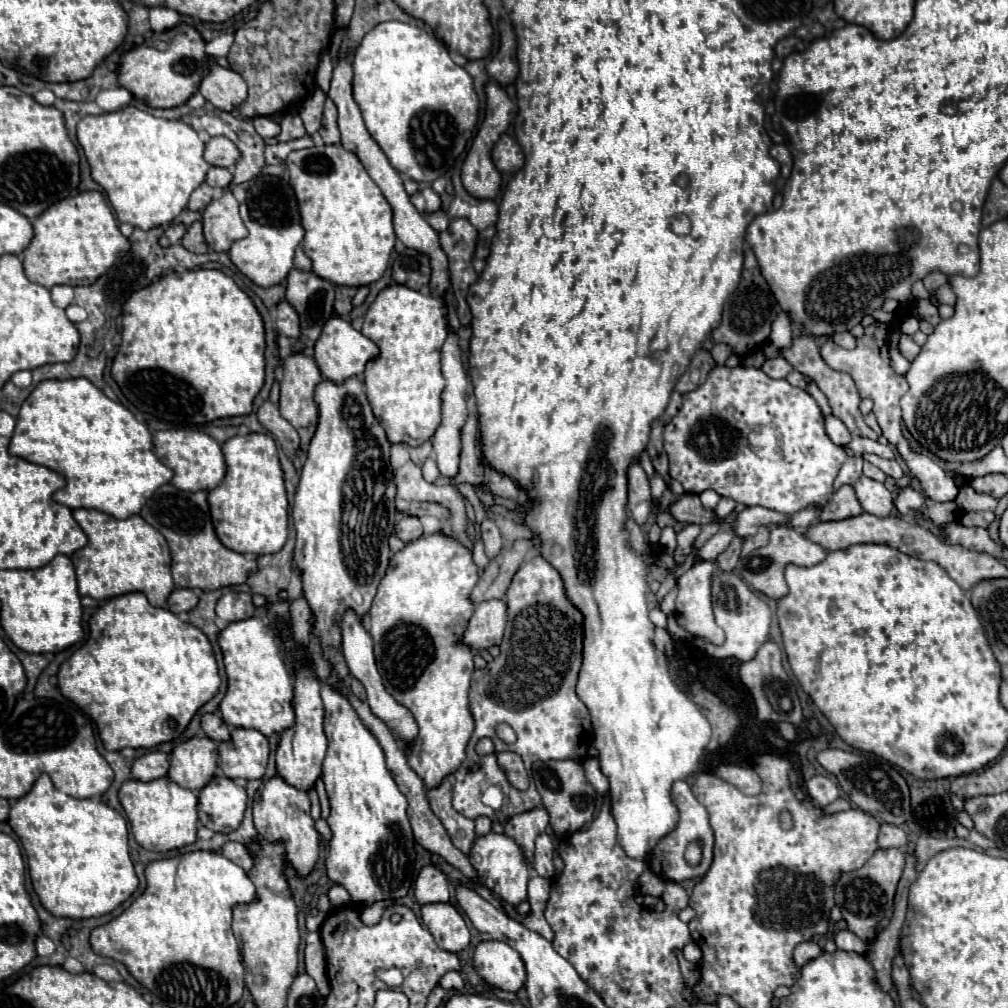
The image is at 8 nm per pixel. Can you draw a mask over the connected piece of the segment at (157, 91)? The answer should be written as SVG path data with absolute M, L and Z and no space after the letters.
M182 22L164 32L162 38L162 46L134 46L130 52L122 54L118 66L118 84L142 98L150 108L174 108L184 104L198 90L210 68L210 58L204 52L206 44L196 28Z

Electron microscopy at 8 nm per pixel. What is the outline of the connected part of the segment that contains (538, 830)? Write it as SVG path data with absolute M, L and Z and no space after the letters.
M536 808L532 812L524 812L524 814L510 818L508 824L504 826L504 834L510 836L512 840L516 840L516 844L520 844L524 858L528 860L528 864L532 864L534 840L538 834L542 834L546 830L546 826L548 826L546 810Z

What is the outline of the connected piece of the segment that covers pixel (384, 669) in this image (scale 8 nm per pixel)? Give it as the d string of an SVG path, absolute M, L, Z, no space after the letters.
M436 532L426 538L408 542L400 552L392 554L388 572L384 574L368 612L376 664L386 692L398 704L404 704L418 724L418 736L404 746L404 754L408 766L422 778L426 790L438 788L448 774L460 768L466 758L466 744L474 730L474 720L468 710L468 688L474 672L472 650L462 646L460 636L474 612L470 592L478 578L480 574L478 566L472 562L472 552L454 538Z

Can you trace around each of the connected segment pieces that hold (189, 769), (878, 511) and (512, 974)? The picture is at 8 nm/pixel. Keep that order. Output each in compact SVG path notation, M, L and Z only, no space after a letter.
M198 734L174 746L170 754L168 778L182 788L200 792L218 768L216 742Z
M860 476L860 480L854 484L854 492L864 512L870 512L874 516L888 516L894 510L894 498L882 482Z
M486 940L480 942L472 958L476 974L500 990L518 992L526 982L526 970L520 954L506 942Z

